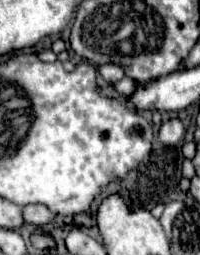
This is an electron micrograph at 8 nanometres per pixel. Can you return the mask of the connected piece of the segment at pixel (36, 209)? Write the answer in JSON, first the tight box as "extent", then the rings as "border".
{"extent":[21,204,53,226],"border":[[[27,204],[21,210],[23,210],[23,220],[35,226],[47,226],[53,220],[53,214],[41,204]]]}

